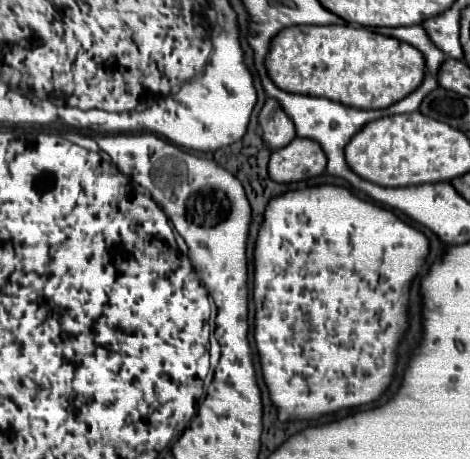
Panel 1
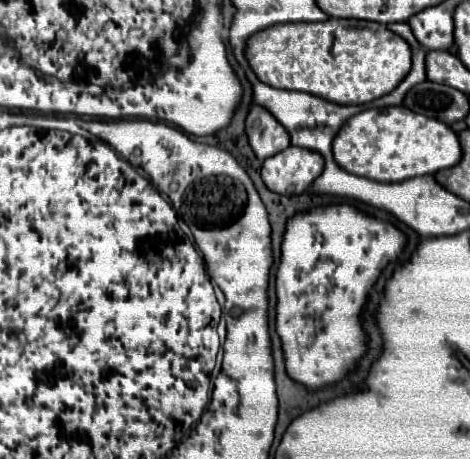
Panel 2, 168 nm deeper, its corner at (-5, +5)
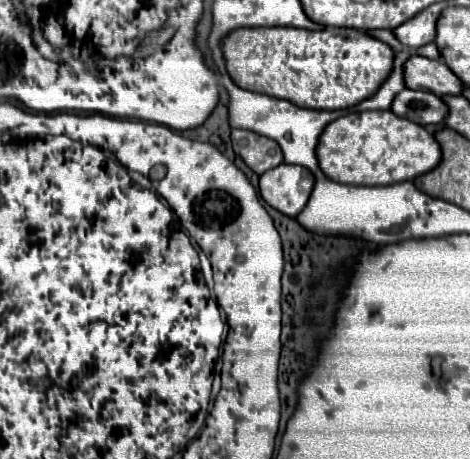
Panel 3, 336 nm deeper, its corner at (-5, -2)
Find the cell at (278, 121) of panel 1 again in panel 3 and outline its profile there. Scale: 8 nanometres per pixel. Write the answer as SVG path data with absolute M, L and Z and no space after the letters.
M232 130L234 152L252 168L256 174L264 174L270 168L282 164L282 150L274 140L268 140L256 132Z

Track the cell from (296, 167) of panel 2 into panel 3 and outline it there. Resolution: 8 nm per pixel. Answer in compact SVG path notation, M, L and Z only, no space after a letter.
M280 164L260 176L262 198L290 218L296 218L302 212L310 198L312 186L314 176L306 168L292 164Z

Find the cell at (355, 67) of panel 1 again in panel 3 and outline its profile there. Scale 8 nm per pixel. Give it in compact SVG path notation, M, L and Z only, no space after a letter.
M238 28L222 38L226 70L236 86L314 110L340 110L370 98L392 70L392 50L362 30Z

